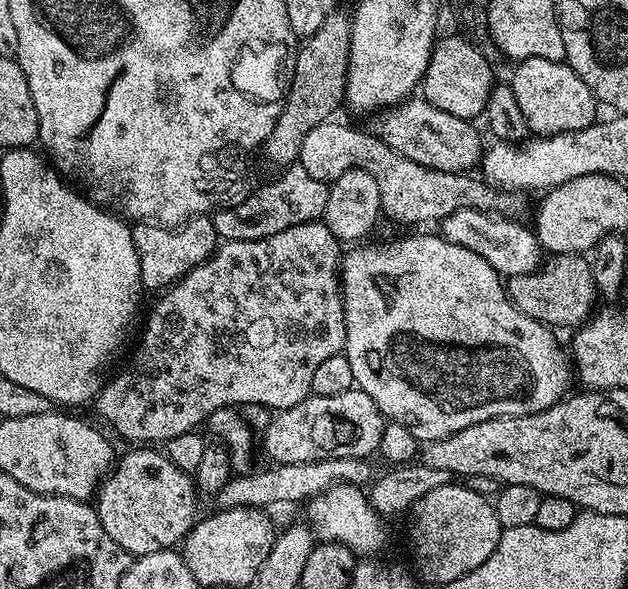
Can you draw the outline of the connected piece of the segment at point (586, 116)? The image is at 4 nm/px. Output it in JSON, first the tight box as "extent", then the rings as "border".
{"extent":[510,58,598,136],"border":[[[526,58],[515,65],[516,68],[510,77],[510,83],[514,90],[514,98],[518,98],[518,106],[522,109],[522,118],[526,118],[529,133],[537,136],[553,136],[559,132],[573,132],[590,126],[596,119],[598,101],[596,95],[574,74],[574,70],[567,62],[559,60],[547,60],[546,58]]]}

